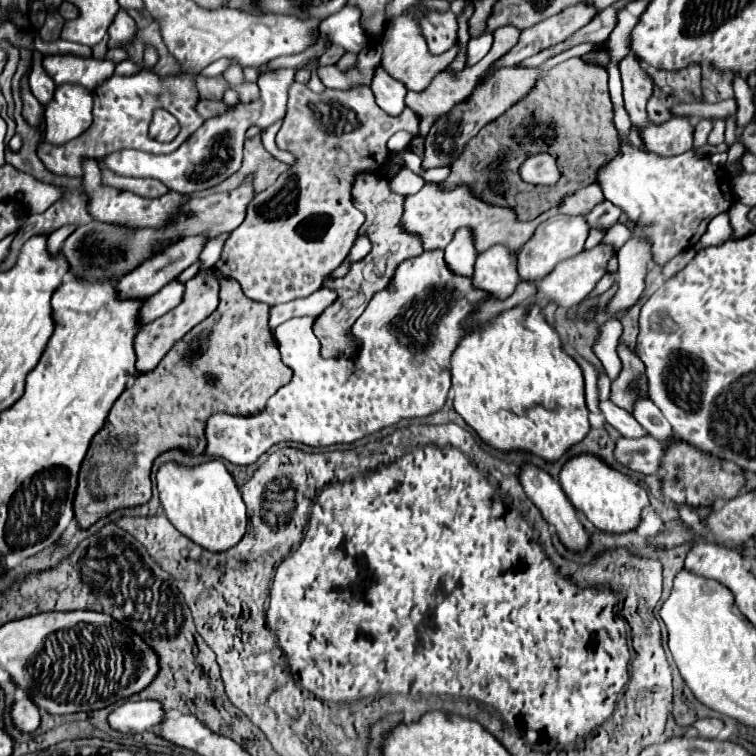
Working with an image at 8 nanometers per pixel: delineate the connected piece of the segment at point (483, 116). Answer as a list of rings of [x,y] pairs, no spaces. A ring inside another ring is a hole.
[[[516,66],[500,68],[500,70],[494,70],[492,74],[488,74],[484,78],[484,82],[474,88],[472,96],[466,102],[456,104],[456,108],[452,108],[446,116],[442,116],[434,122],[434,126],[430,128],[426,142],[424,142],[422,170],[430,170],[436,166],[450,166],[460,156],[466,142],[480,128],[490,124],[498,116],[502,116],[508,108],[512,108],[520,98],[524,98],[532,90],[532,86],[536,84],[536,78],[538,78],[538,68],[516,68]]]

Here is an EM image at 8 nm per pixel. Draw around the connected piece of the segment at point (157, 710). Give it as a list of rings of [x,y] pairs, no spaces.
[[[142,700],[142,702],[126,702],[118,706],[110,716],[108,722],[114,730],[136,734],[154,730],[158,724],[164,722],[164,706],[156,700]]]

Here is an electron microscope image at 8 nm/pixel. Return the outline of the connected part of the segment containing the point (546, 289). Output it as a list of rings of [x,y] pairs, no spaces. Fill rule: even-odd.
[[[600,242],[598,246],[594,246],[590,250],[582,250],[574,258],[568,258],[564,262],[560,262],[556,266],[556,270],[552,270],[552,274],[548,274],[548,278],[544,278],[538,284],[536,302],[544,304],[544,300],[554,300],[562,308],[570,308],[570,306],[578,304],[580,300],[584,300],[594,290],[594,286],[598,284],[598,280],[606,274],[606,266],[608,266],[608,262],[612,258],[614,258],[614,248],[610,244]]]

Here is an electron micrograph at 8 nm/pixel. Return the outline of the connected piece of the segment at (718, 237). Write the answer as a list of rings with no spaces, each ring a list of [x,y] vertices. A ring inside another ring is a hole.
[[[724,212],[724,214],[717,215],[716,218],[712,218],[712,222],[708,224],[708,230],[706,230],[706,234],[702,236],[702,240],[696,244],[696,250],[704,248],[704,246],[708,246],[708,244],[720,244],[720,242],[728,240],[728,238],[730,238],[730,232],[732,232],[732,228],[730,228],[730,222],[728,222],[728,214]]]

